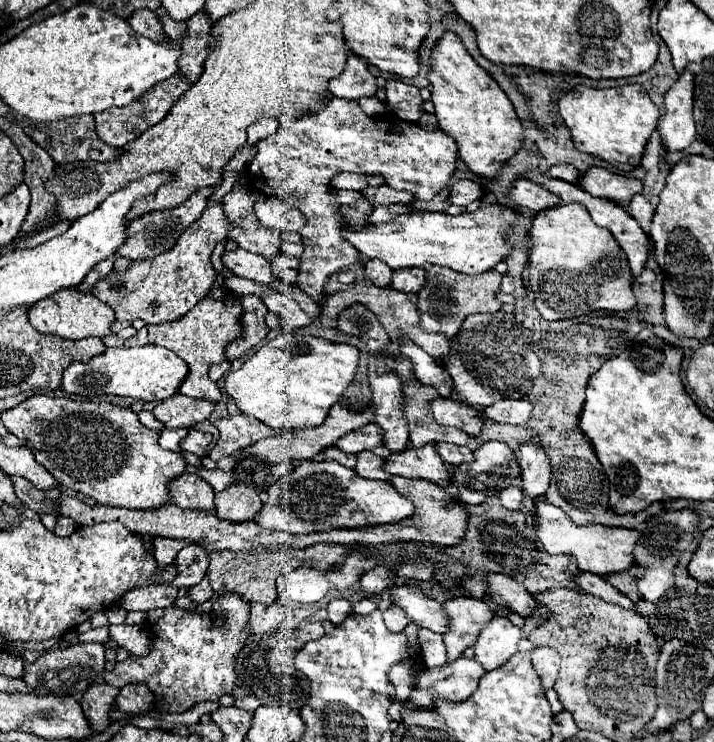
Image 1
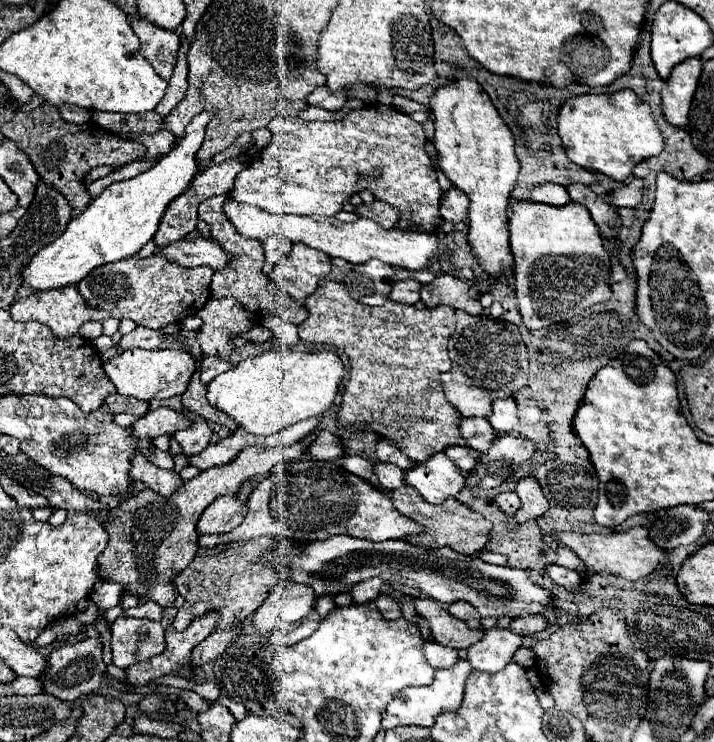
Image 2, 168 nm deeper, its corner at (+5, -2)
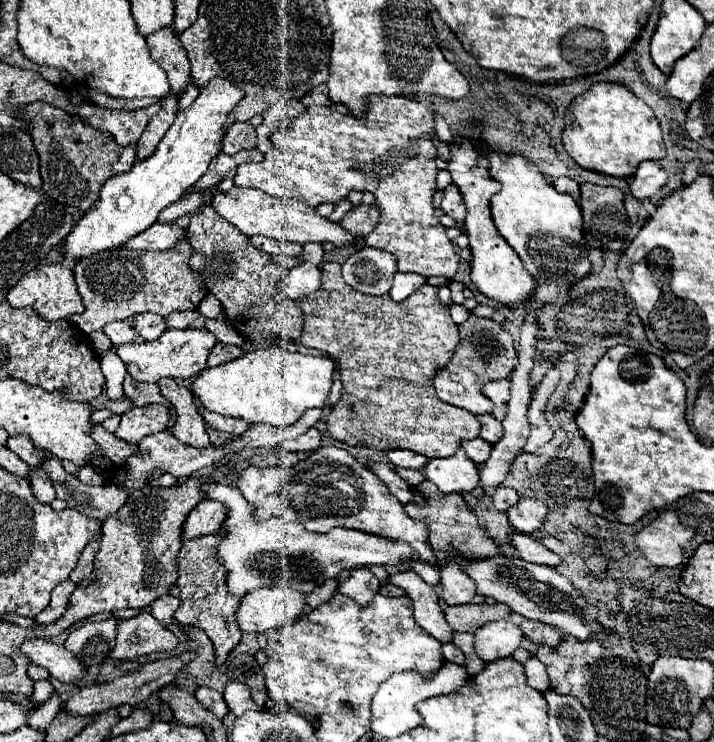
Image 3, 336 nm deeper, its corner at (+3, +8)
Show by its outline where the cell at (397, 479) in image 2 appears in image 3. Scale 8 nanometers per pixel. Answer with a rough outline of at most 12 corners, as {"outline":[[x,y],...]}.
{"outline":[[399,470],[397,472],[409,486],[417,486],[425,480],[419,470]]}

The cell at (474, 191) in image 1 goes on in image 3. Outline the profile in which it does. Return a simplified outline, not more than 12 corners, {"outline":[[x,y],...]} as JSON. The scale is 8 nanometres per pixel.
{"outline":[[449,184],[443,190],[441,210],[461,224],[465,204],[459,188]]}

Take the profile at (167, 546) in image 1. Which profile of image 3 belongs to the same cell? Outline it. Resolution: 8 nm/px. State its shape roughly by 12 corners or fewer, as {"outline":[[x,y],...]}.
{"outline":[[343,448],[249,466],[255,518],[341,526],[413,546],[439,584],[427,526]]}

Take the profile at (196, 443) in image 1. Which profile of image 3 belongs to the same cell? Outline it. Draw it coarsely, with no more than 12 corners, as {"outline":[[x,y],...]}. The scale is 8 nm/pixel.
{"outline":[[171,378],[159,380],[173,404],[171,430],[183,444],[207,446],[193,394]]}

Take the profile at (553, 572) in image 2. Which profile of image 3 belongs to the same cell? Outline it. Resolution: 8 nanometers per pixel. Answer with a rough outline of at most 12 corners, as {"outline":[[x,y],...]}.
{"outline":[[513,536],[513,546],[531,564],[555,568],[561,556],[547,550],[539,540]]}

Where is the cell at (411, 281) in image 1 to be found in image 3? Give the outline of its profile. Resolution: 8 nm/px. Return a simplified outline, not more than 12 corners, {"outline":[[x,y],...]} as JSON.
{"outline":[[397,272],[389,296],[405,300],[427,282],[419,274]]}

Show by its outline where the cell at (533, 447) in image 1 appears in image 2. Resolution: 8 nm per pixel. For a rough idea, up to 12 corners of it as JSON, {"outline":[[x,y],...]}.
{"outline":[[531,476],[519,480],[515,492],[521,508],[517,524],[535,520],[549,504]]}

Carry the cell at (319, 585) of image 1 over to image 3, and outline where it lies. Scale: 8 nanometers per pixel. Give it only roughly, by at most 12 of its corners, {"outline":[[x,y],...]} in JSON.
{"outline":[[289,586],[243,596],[237,624],[267,632],[295,622],[305,594]]}

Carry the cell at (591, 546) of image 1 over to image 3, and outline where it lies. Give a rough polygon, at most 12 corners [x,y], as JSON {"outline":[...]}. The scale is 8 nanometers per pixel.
{"outline":[[673,510],[637,532],[635,546],[651,566],[679,566],[693,536]]}

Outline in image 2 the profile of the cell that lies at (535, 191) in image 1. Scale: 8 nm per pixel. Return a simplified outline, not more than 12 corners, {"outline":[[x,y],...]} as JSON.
{"outline":[[543,184],[533,200],[565,206],[571,202],[565,186]]}

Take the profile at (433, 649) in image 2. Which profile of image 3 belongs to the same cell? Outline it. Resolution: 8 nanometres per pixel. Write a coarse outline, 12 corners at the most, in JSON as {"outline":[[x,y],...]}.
{"outline":[[453,642],[441,644],[447,662],[463,664],[461,648]]}

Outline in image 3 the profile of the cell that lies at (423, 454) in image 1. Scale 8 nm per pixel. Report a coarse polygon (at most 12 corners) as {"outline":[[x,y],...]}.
{"outline":[[459,448],[421,470],[443,494],[479,486],[477,464]]}

